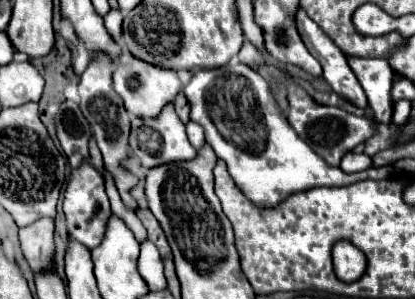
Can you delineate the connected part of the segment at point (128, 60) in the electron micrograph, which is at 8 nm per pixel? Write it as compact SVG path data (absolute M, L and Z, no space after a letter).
M123 49L123 53L119 55L119 59L115 59L113 89L123 99L125 109L129 113L143 115L143 117L151 117L151 115L157 115L163 109L165 103L173 101L175 95L183 89L183 85L177 79L177 73L175 71L163 69L159 65L151 65L151 63L147 63L143 59L137 59L127 49Z

